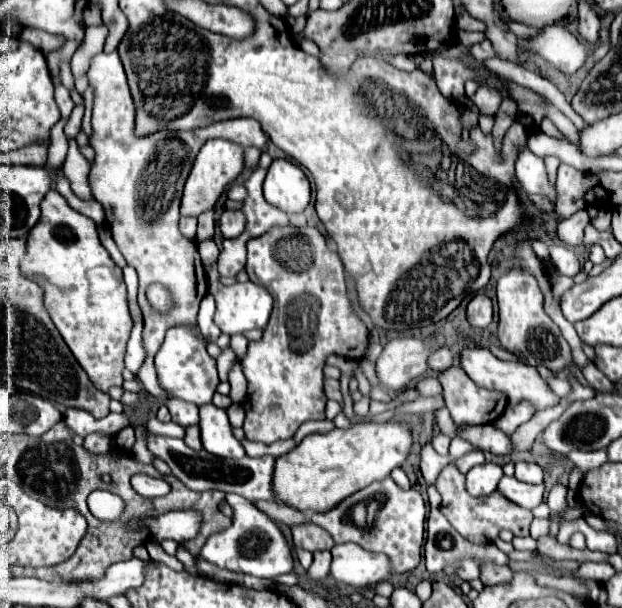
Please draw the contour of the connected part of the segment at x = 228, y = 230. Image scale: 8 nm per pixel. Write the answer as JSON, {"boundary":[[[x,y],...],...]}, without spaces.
{"boundary":[[[227,209],[221,217],[221,233],[223,237],[237,237],[245,229],[245,213]]]}

